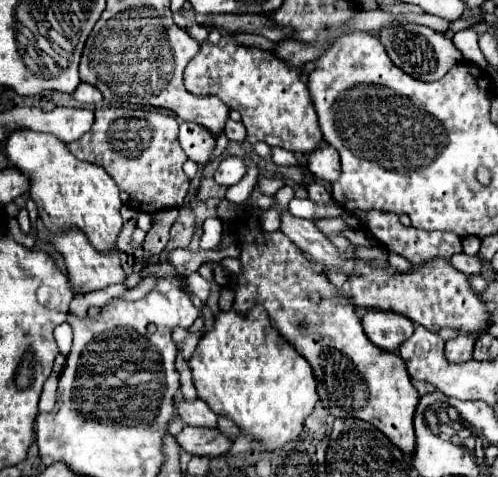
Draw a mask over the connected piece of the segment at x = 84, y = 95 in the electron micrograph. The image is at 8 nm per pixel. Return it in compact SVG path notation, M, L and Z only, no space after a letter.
M80 83L76 87L76 91L72 93L72 97L76 101L80 101L80 103L86 103L86 105L94 105L94 103L102 101L102 93L94 85L90 85L90 83Z

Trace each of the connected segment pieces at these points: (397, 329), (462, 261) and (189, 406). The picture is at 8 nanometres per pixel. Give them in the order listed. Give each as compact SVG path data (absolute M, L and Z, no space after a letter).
M368 311L362 317L362 327L368 339L386 351L398 351L416 329L410 319L390 311Z
M458 253L458 255L454 255L452 259L450 259L450 263L458 269L458 271L462 271L462 273L466 273L466 275L480 275L482 273L482 261L474 255L466 255L466 253Z
M180 399L176 403L176 411L180 415L180 419L186 425L198 425L198 427L216 427L218 415L212 413L212 409L202 401L202 399L194 399L194 401L184 401Z

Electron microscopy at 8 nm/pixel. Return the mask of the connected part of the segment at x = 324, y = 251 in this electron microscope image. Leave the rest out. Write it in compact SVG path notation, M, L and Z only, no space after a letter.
M284 211L280 215L280 231L284 235L288 235L288 239L296 247L300 247L302 251L308 251L314 257L314 261L324 263L328 269L330 267L338 267L344 273L352 273L354 259L342 261L338 257L338 249L326 239L324 233L320 233L316 229L316 225L312 221L300 219L300 217L292 217L290 211Z

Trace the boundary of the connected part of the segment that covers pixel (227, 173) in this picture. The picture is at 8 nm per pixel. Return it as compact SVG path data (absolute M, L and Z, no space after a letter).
M226 157L224 161L220 161L218 171L214 173L214 181L218 185L230 187L230 185L236 185L244 175L246 175L244 159L240 159L240 157Z

